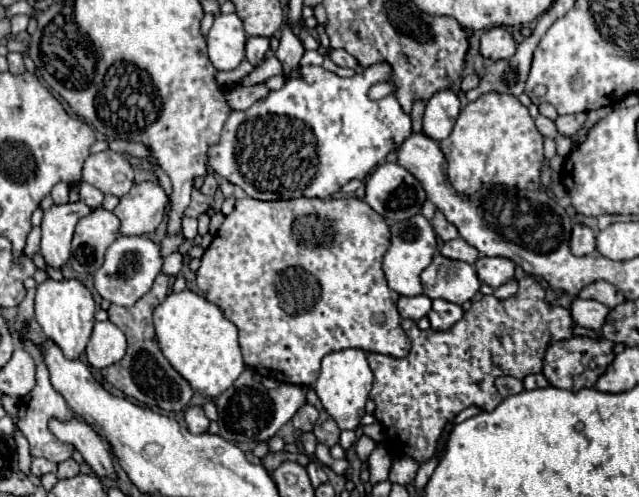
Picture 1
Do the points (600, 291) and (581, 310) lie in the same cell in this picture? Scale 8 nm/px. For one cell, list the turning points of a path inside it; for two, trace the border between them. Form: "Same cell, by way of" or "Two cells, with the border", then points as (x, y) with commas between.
Two cells, with the border (578, 296), (585, 300), (599, 301), (600, 303), (606, 305), (606, 307), (609, 307), (611, 310)

